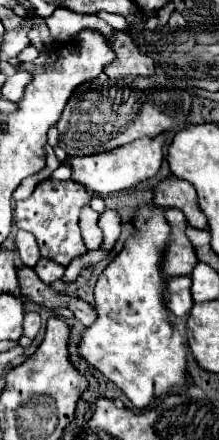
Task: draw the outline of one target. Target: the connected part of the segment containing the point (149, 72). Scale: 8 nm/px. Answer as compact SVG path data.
M115 31L113 37L107 39L111 43L117 59L105 67L107 77L152 76L155 73L155 62L149 55L143 55L131 39L127 39L127 33Z

